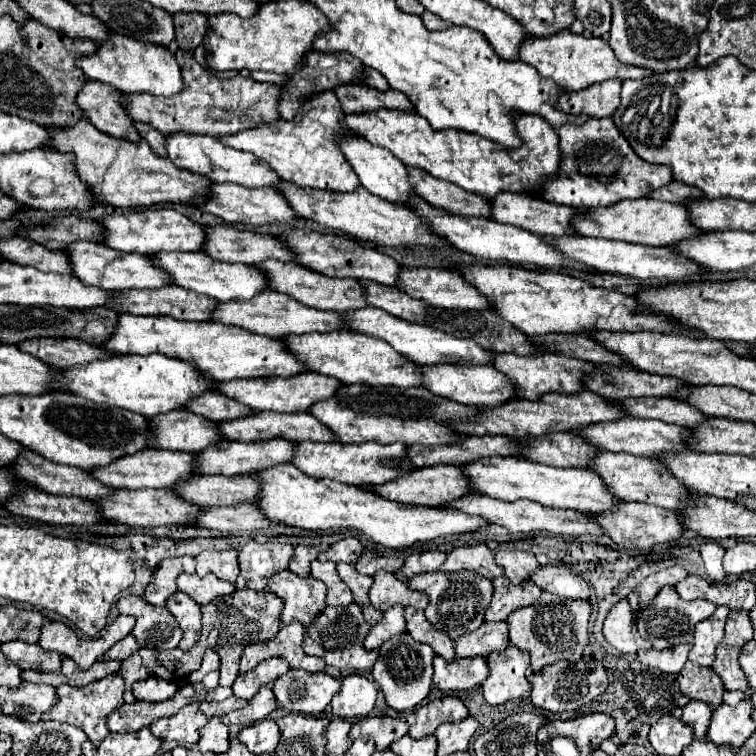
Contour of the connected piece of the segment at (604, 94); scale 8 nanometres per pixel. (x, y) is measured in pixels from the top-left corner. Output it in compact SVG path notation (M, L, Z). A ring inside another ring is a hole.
M606 80L606 84L596 84L594 88L586 88L586 92L562 92L560 98L554 102L554 106L560 112L574 114L574 116L586 114L590 118L612 118L612 114L620 106L620 88L622 88L622 82Z

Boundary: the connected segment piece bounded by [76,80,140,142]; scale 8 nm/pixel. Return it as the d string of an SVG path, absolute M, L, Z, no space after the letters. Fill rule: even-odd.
M86 80L76 96L76 104L100 130L116 138L138 142L140 136L120 104L120 92L108 84Z

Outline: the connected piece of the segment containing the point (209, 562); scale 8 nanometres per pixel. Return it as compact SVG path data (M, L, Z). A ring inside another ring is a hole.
M206 550L196 556L196 574L206 576L208 572L216 574L222 580L236 582L238 578L238 552L236 550Z

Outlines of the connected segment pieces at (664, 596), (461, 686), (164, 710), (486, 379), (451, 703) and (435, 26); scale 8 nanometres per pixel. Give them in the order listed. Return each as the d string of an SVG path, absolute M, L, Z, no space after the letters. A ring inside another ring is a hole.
M664 586L656 598L650 602L650 606L646 606L642 612L638 612L636 616L636 626L642 638L648 638L652 642L654 650L664 650L676 644L686 644L692 642L694 638L694 626L700 620L706 620L708 616L712 616L712 612L716 610L716 606L708 600L682 600L678 596L678 592L674 592L672 586Z
M434 656L434 684L442 692L460 692L460 690L470 690L480 686L488 676L488 664L486 658L482 656L472 656L472 658L456 658L454 662L446 662L442 656Z
M188 684L188 688L178 688L178 692L164 702L152 704L152 702L132 702L116 708L108 716L108 730L116 734L126 734L126 732L138 732L142 726L150 726L152 720L172 716L176 714L182 706L190 704L190 700L226 700L232 694L232 688L216 686L214 690L208 690L204 686Z
M432 364L432 366L422 366L422 388L448 398L448 400L458 400L462 404L472 404L472 406L496 406L502 402L508 402L514 398L514 384L502 372L494 370L494 366L466 366L466 364Z
M444 696L430 700L426 706L420 706L412 710L406 720L410 724L410 736L412 738L424 738L430 736L440 724L444 722L460 722L468 716L468 708L458 696Z
M424 12L420 18L428 30L446 30L450 26L446 24L446 20L438 20L438 16L434 16L432 12Z

